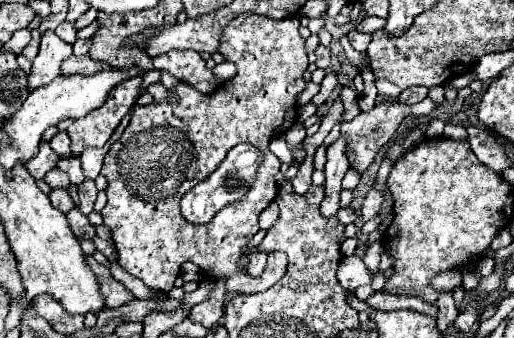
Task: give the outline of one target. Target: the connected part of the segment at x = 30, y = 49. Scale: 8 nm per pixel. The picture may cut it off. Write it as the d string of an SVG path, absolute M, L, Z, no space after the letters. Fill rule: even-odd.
M34 29L34 31L32 31L32 41L24 47L22 55L28 57L28 59L34 59L34 57L38 55L38 47L40 47L40 31Z

